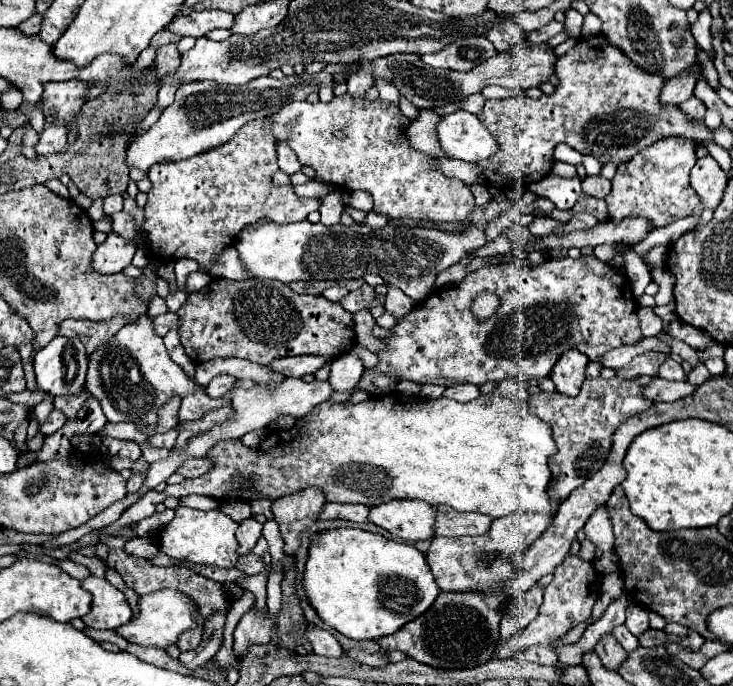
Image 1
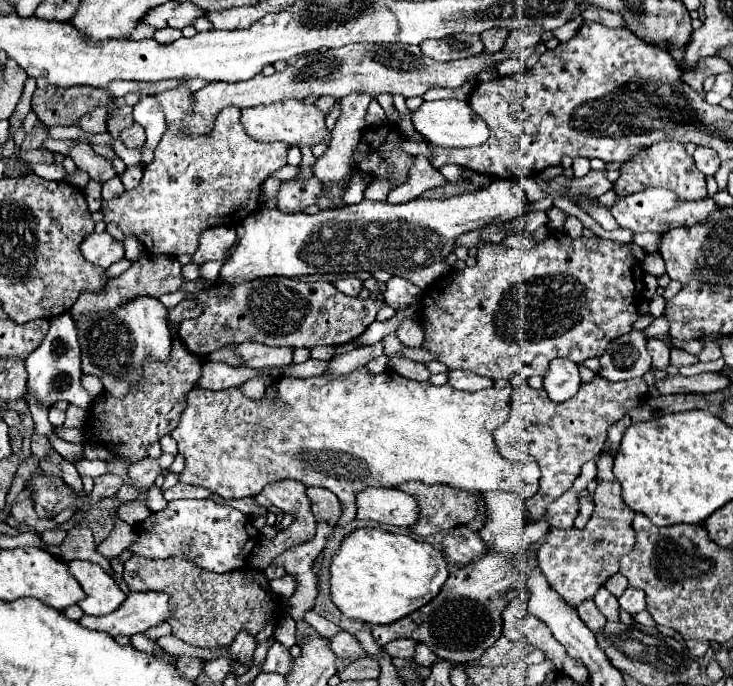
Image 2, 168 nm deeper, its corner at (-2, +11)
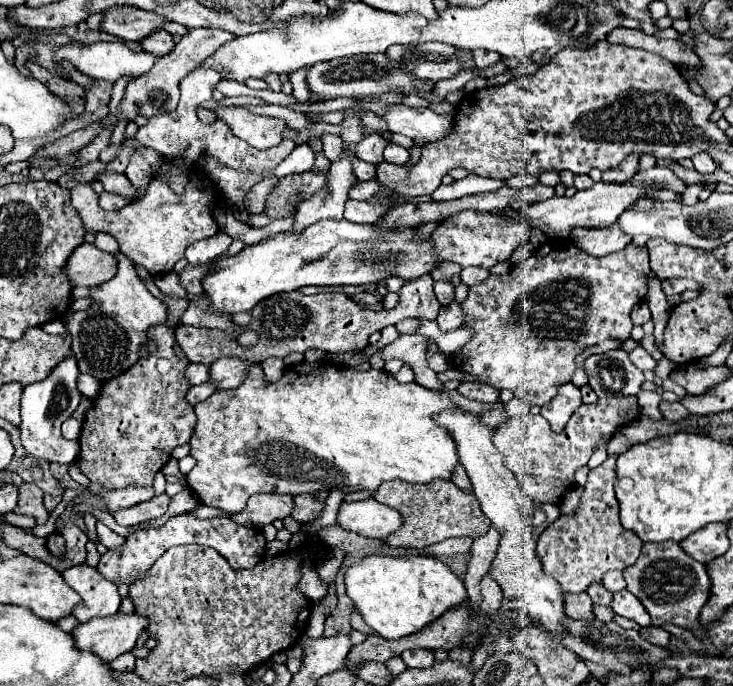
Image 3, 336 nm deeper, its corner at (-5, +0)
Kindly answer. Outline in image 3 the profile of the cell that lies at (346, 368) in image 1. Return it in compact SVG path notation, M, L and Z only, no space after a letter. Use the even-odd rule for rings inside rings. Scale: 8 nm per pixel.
M421 321L417 333L425 335L427 339L437 339L441 335L441 329L437 327L437 321Z

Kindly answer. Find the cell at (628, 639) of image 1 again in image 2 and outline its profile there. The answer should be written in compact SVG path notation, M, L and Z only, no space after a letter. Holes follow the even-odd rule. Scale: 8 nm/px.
M600 588L600 592L596 592L594 602L596 602L598 610L606 616L608 622L620 622L620 612L618 612L620 604L618 604L618 600L606 588Z

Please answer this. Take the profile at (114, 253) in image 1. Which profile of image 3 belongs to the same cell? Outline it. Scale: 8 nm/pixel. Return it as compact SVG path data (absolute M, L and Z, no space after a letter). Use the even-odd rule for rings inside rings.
M81 243L67 259L63 273L69 277L71 285L97 287L103 281L109 281L117 271L115 257L97 249L93 243Z

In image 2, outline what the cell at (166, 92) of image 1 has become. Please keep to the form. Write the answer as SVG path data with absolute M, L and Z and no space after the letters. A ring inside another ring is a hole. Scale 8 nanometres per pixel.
M142 96L142 100L134 106L134 120L146 128L148 140L144 144L142 160L140 160L140 164L146 166L146 164L150 164L150 160L154 156L154 148L158 146L162 132L166 128L164 110L162 110L160 102L156 100L156 96Z

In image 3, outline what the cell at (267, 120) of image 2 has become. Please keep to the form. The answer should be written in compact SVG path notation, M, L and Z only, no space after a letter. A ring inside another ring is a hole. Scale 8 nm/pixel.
M217 107L215 115L255 149L269 149L283 141L285 123L281 119L249 113L245 107Z

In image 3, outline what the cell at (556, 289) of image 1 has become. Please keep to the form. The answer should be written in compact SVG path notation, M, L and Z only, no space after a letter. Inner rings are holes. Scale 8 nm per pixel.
M569 237L549 239L537 249L537 253L513 265L505 277L489 275L481 285L469 287L469 297L461 303L461 307L465 311L465 325L473 327L473 337L463 351L453 357L453 363L499 391L511 389L515 397L527 401L529 405L543 407L557 395L559 385L569 383L575 371L575 357L585 347L597 345L605 339L629 339L633 329L629 315L635 305L645 301L649 275L647 247L635 247L629 243L617 253L593 257L579 251Z

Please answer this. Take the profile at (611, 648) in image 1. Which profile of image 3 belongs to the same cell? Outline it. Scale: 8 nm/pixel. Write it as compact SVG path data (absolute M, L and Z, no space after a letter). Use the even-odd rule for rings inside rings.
M563 593L563 607L565 613L573 619L591 621L595 615L591 613L591 597L587 593Z

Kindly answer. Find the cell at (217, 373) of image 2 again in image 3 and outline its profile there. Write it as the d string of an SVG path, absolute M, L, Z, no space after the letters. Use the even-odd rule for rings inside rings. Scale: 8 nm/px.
M207 381L207 383L201 383L201 385L195 385L195 387L191 387L191 389L187 391L187 401L189 401L191 405L197 405L199 401L207 399L213 391L215 391L215 389L209 385L209 381Z

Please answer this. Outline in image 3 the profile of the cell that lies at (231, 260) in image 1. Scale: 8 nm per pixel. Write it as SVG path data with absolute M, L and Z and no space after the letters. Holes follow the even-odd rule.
M219 231L209 239L201 239L201 241L195 241L193 245L189 245L185 251L185 259L191 265L203 265L203 263L223 255L227 251L227 247L231 245L231 241L233 239L227 233Z

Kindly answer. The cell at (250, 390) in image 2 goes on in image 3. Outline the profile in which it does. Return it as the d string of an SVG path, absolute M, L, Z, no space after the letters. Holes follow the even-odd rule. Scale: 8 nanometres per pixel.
M269 357L261 363L261 367L265 369L265 375L267 375L267 381L277 381L283 373L285 373L285 363L283 359L279 357Z

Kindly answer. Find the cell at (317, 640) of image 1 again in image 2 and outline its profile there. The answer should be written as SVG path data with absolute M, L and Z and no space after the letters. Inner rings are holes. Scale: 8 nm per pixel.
M344 630L330 638L330 648L340 658L362 658L366 654L362 650L362 646L358 644L358 640L352 634L344 632Z

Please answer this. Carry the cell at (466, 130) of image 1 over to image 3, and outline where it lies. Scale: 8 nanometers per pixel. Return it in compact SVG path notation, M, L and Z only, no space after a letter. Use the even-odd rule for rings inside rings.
M391 105L381 117L385 119L389 133L401 133L411 139L423 137L429 141L439 141L443 135L451 133L453 127L453 117L443 117L423 107Z

